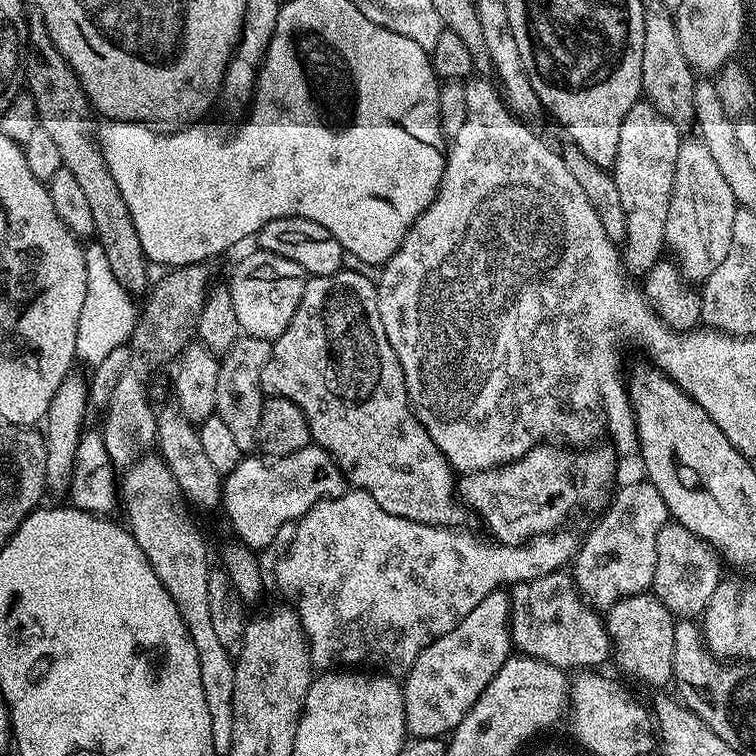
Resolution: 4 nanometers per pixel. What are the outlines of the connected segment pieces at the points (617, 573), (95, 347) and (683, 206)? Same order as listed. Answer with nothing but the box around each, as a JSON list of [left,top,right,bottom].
[[570,478,670,610],[76,243,138,366],[664,139,737,282]]

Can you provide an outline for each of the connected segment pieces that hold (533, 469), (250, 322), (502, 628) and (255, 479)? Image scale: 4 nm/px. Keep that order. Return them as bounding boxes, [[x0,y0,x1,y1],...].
[[459,442,618,544],[226,250,308,340],[402,590,513,740],[222,446,346,550]]

